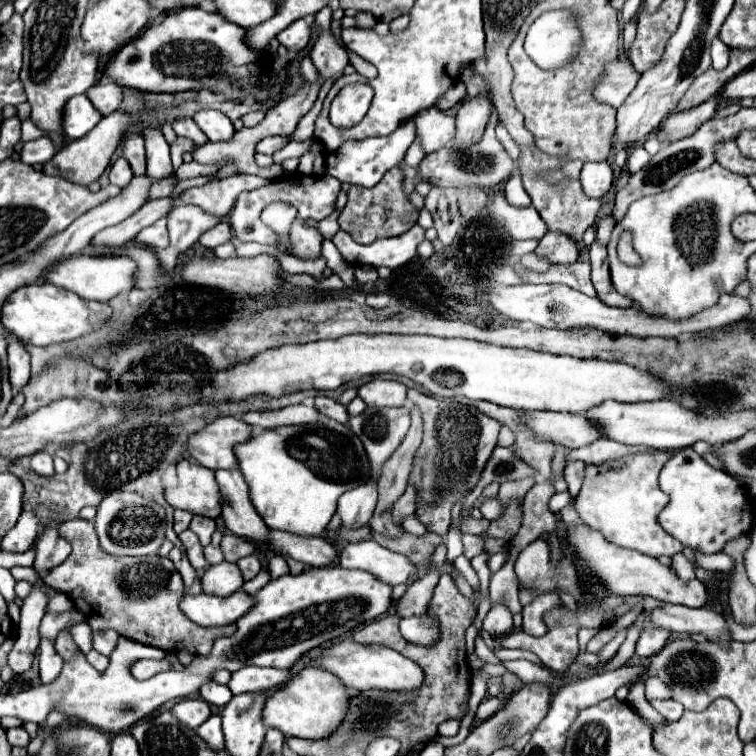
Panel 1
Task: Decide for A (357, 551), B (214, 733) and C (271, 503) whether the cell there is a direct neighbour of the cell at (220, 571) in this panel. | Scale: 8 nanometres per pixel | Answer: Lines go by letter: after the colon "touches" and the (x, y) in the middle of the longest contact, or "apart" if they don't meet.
A: apart
B: apart
C: apart

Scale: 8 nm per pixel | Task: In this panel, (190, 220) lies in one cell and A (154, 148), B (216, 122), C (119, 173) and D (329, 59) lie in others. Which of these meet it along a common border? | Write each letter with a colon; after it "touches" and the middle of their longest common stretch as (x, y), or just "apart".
A: apart
B: apart
C: apart
D: apart

